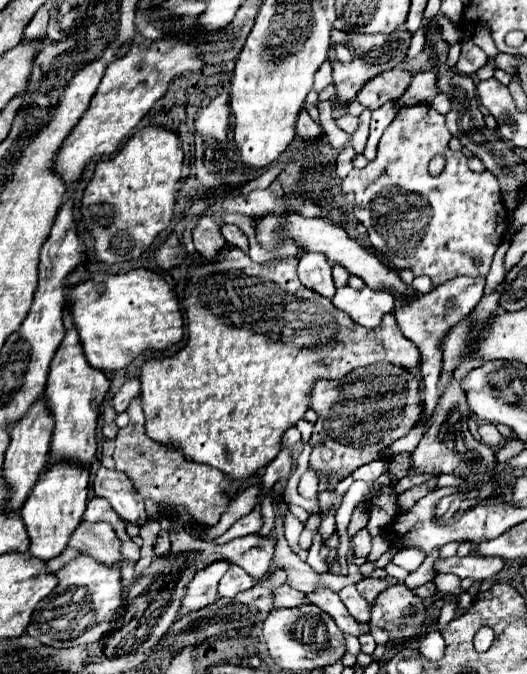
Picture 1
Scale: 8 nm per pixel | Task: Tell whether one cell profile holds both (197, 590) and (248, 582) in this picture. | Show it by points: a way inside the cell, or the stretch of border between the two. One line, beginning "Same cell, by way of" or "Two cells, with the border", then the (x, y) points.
Two cells, with the border (220, 597), (218, 587), (221, 578), (225, 575), (225, 572), (227, 572), (227, 570), (229, 570), (229, 568), (231, 567), (231, 563)

